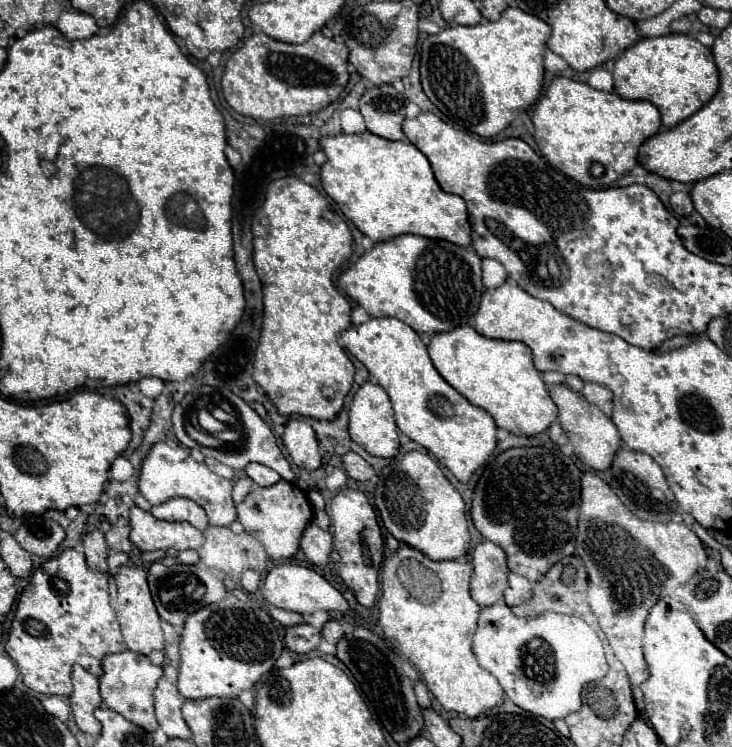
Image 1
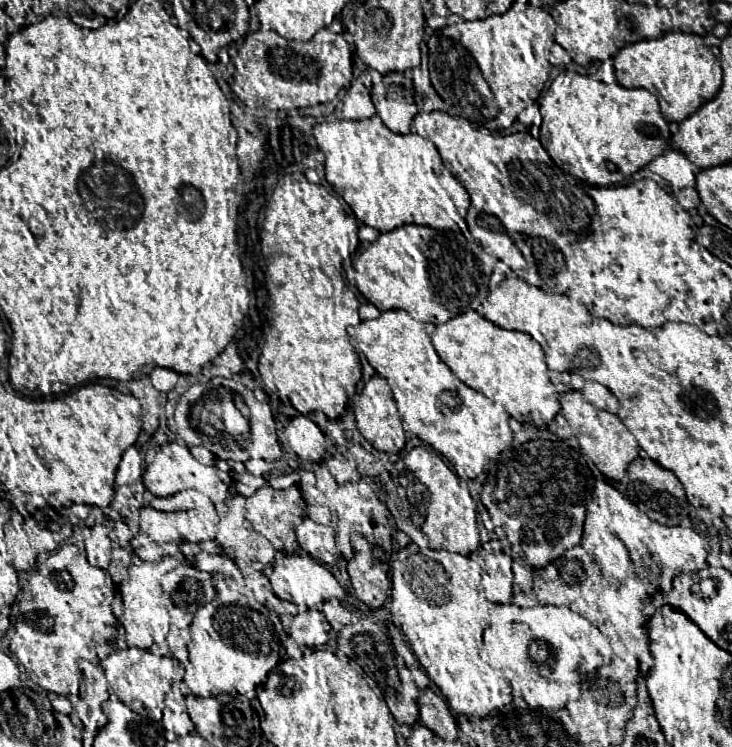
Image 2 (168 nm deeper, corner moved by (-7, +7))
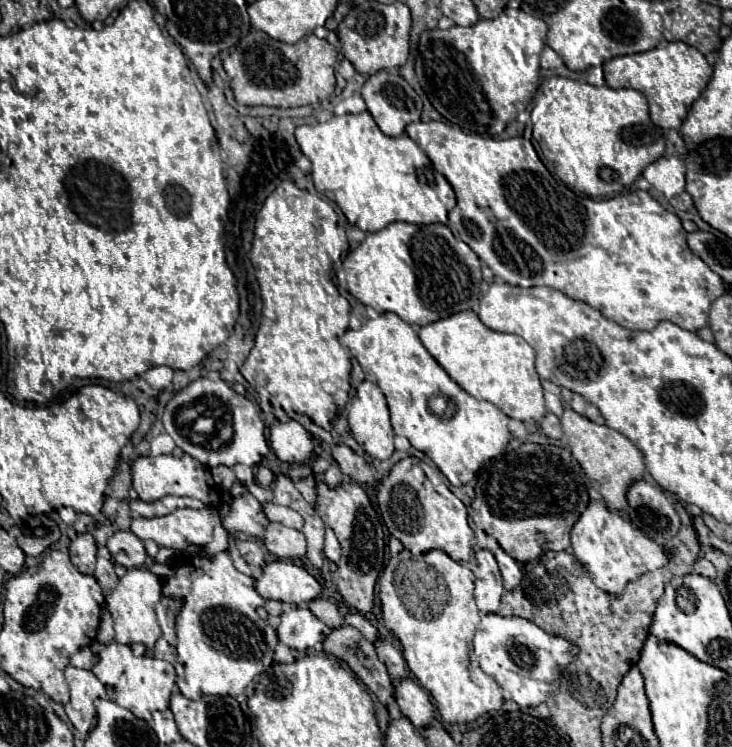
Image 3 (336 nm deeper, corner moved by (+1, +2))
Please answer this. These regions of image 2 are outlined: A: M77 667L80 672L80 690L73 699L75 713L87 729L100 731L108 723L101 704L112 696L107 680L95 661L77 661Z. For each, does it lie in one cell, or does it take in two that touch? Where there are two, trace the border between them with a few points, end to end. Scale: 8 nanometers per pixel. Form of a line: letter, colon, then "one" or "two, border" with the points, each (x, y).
A: one

